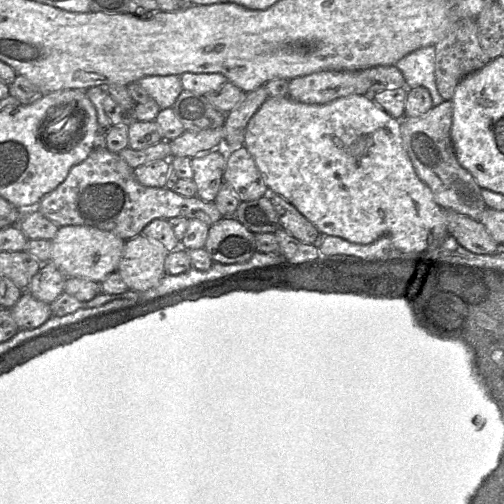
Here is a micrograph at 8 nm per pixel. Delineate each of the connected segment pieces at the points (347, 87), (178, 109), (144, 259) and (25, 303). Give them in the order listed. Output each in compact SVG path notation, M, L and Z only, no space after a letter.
M370 68L314 72L289 80L288 97L294 101L322 105L349 95L369 95Z
M183 90L173 105L173 110L188 132L223 127L226 114L213 106L205 95Z
M141 233L126 240L117 272L129 290L148 290L166 274L164 264L168 253L162 244Z
M25 291L10 311L19 329L39 327L52 316L50 304Z

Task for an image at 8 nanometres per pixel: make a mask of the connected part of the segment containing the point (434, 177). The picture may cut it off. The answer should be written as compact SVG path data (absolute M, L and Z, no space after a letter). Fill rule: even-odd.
M445 100L438 106L433 106L427 114L421 117L404 116L400 122L403 144L411 164L418 178L430 189L435 202L444 210L453 211L478 221L487 207L480 187L456 158L451 141L451 100Z

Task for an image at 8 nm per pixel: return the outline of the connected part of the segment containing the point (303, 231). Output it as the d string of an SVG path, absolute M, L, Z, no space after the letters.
M268 194L278 214L280 228L306 244L313 244L323 237L316 226L303 216L297 208L278 194Z

